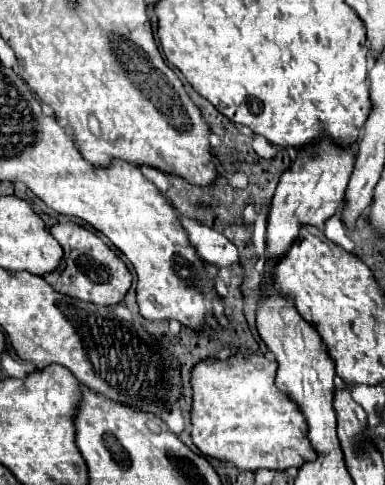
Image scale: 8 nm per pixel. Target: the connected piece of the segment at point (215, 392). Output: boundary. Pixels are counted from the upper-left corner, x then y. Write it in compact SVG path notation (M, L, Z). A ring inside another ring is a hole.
M246 347L234 349L230 357L206 357L190 371L192 385L192 441L202 455L230 461L238 469L288 469L314 459L306 437L306 421L294 403L278 393L274 385L276 361L268 361Z

